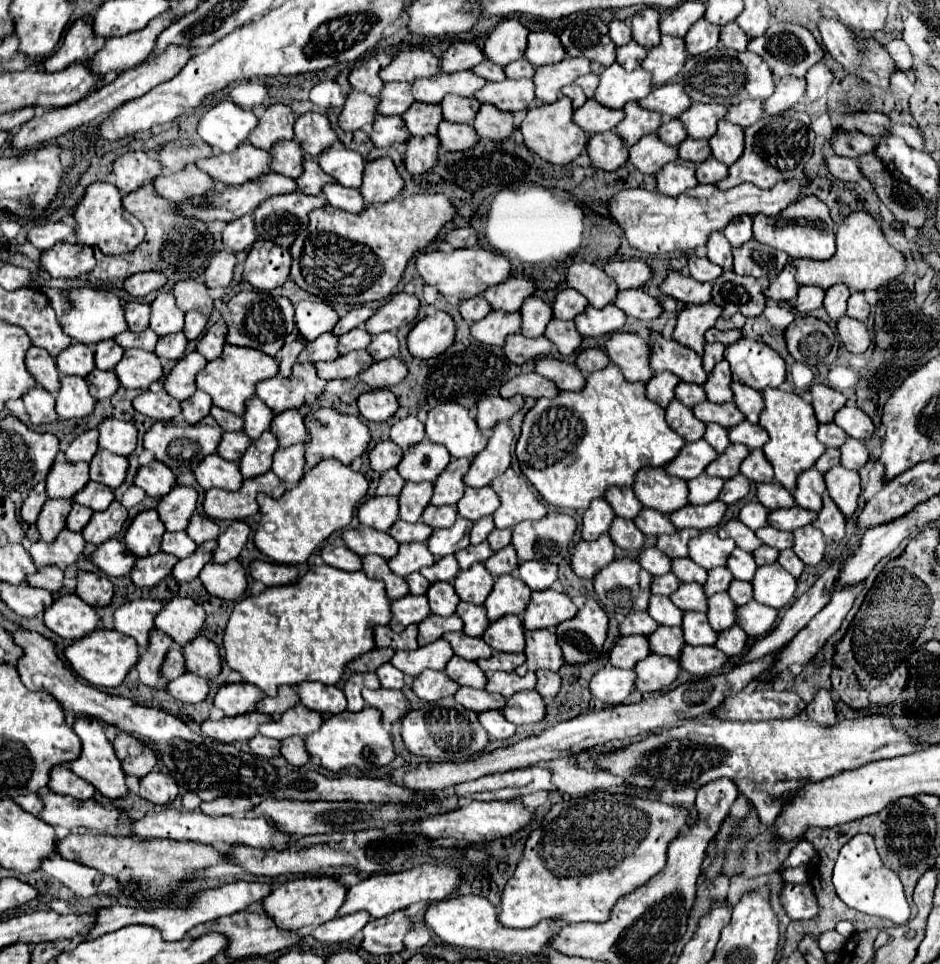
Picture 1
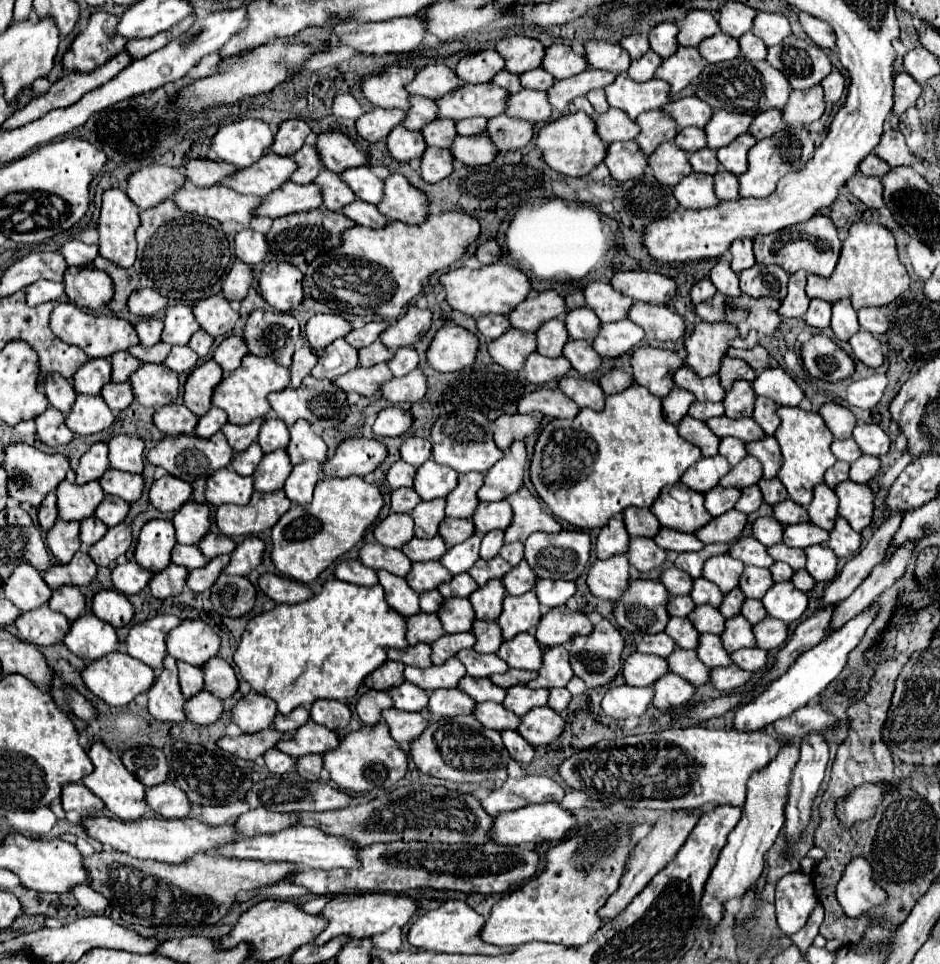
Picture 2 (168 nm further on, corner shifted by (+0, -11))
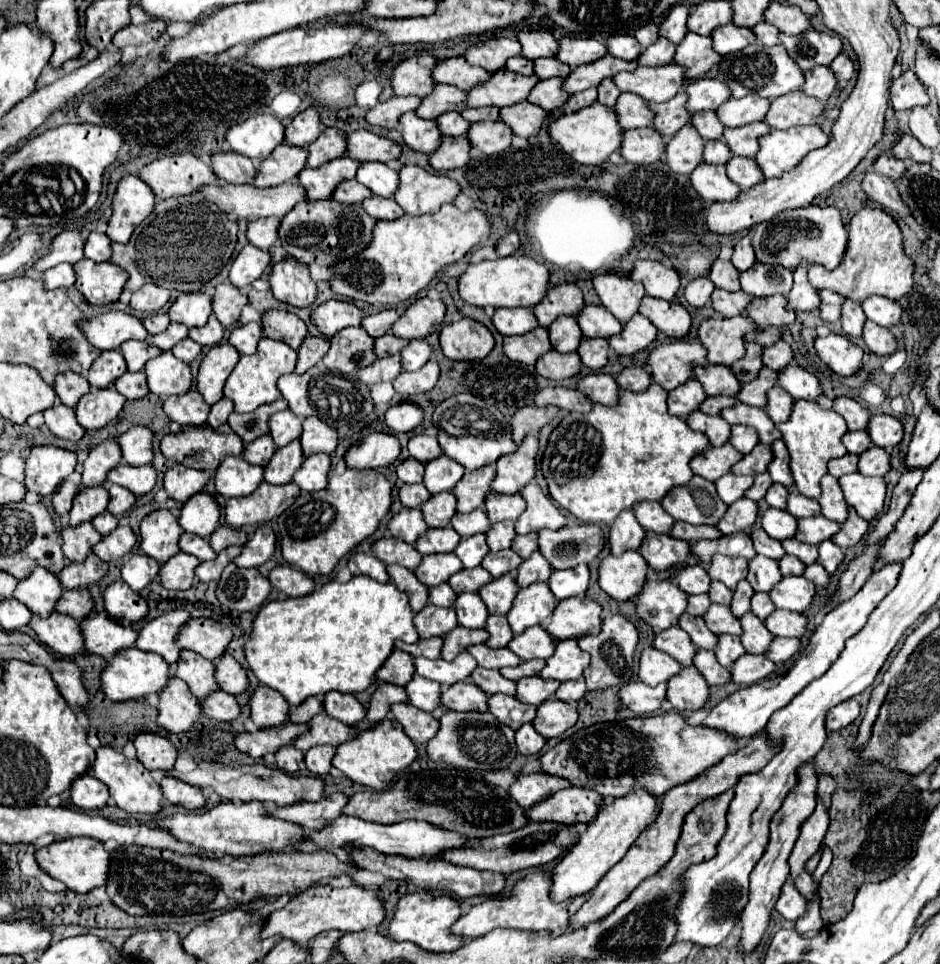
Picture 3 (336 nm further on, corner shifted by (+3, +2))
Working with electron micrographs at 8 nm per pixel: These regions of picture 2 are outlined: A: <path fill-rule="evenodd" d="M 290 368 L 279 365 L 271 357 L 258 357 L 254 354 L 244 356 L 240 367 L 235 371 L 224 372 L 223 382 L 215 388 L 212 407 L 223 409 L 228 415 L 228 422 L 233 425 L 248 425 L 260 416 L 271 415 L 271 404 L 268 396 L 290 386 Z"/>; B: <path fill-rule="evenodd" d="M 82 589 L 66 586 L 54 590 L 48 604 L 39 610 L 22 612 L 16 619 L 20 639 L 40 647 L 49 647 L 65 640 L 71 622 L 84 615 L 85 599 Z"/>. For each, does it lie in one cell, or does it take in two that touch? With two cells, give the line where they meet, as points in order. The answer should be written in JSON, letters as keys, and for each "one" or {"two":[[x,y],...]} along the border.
{"A":"one","B":{"two":[[48,604],[47,606],[50,610],[61,613],[70,622]]}}

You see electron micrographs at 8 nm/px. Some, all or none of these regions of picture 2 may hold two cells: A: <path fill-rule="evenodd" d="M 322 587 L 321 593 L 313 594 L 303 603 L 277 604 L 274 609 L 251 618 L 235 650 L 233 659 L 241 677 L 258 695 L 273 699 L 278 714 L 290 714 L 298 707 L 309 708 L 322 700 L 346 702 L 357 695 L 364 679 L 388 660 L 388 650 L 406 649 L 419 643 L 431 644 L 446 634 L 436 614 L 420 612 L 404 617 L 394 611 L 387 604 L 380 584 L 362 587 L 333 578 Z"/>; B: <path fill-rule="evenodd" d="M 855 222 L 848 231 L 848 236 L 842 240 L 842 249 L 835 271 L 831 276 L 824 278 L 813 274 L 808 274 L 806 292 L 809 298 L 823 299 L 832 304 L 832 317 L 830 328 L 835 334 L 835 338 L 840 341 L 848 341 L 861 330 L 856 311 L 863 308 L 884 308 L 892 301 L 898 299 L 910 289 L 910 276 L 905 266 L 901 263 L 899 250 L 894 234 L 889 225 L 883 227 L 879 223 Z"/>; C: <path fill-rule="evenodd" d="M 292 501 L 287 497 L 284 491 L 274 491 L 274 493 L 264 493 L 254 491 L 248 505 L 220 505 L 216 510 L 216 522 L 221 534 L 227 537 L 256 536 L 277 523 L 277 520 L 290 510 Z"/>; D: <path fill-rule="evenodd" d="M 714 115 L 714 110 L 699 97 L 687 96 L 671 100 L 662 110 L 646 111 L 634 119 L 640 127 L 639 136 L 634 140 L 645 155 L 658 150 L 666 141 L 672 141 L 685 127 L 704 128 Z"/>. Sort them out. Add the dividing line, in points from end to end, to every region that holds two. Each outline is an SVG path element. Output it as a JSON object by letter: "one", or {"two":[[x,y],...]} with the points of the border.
{"A":{"two":[[406,617],[405,638],[410,645]]},"B":{"two":[[832,304],[841,298],[845,298],[855,311]]},"C":"one","D":{"two":[[661,110],[666,111],[680,129]]}}

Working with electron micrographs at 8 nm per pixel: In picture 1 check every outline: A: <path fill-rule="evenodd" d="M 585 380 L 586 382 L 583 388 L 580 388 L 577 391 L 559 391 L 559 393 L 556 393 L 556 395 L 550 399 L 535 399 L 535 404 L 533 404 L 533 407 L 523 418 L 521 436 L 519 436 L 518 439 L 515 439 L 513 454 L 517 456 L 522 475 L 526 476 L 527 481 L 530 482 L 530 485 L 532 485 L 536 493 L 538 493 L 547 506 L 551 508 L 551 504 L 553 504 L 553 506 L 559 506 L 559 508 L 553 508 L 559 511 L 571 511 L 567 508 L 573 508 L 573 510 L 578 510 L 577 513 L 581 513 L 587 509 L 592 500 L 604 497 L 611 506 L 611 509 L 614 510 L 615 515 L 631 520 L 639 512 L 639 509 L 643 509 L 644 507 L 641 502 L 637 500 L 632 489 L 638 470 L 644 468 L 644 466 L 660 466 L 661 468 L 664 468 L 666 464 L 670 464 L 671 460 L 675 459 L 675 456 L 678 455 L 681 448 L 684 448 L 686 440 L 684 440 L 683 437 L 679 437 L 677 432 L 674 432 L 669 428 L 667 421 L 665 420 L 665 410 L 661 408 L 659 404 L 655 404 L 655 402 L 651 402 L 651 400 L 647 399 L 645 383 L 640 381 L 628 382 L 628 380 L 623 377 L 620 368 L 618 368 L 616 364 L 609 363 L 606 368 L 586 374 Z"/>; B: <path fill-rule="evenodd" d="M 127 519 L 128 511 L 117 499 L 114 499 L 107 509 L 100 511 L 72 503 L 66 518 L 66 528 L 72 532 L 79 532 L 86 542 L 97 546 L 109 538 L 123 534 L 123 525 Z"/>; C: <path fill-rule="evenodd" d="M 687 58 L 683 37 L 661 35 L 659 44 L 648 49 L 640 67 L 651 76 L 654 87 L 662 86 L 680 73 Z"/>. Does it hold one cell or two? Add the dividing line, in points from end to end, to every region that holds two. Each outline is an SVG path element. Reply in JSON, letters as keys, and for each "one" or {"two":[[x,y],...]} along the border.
{"A":{"two":[[631,487],[609,486],[603,492],[604,496]]},"B":{"two":[[93,511],[86,524],[80,530],[80,533]]},"C":"one"}

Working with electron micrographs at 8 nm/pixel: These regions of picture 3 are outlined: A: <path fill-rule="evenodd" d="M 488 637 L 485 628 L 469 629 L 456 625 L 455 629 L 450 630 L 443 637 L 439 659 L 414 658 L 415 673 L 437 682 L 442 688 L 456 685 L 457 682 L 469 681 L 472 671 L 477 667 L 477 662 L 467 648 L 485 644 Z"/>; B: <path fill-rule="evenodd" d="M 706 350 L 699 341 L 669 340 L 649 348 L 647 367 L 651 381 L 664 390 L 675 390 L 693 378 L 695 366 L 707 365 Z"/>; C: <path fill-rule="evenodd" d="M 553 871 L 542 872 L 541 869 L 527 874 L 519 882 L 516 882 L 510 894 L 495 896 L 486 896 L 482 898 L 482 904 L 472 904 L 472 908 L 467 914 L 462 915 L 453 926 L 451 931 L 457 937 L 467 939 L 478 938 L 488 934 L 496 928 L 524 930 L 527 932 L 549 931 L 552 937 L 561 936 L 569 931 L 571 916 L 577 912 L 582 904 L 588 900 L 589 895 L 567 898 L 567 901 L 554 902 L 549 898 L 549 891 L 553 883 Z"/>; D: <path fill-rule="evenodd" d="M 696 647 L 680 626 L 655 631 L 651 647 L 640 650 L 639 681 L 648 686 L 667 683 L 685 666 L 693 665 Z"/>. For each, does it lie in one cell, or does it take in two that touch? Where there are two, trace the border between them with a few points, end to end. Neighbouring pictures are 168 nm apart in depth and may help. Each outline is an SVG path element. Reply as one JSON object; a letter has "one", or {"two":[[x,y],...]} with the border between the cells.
{"A":{"two":[[466,651],[460,651],[449,661],[441,656]]},"B":"one","C":"one","D":{"two":[[650,647],[669,654],[683,666]]}}

